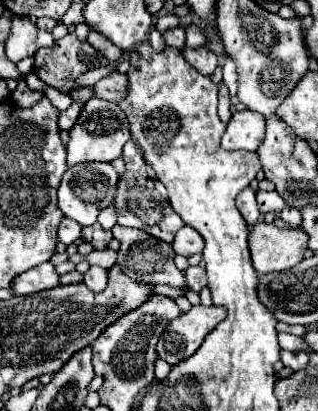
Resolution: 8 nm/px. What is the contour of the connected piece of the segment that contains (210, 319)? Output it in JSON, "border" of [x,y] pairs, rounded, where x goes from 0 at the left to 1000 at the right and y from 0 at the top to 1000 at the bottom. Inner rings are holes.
{"border":[[[604,745],[597,759],[572,764],[547,783],[528,788],[516,822],[497,827],[497,866],[535,891],[597,871],[648,822],[648,813],[679,798],[711,774],[711,754],[698,745]]]}

